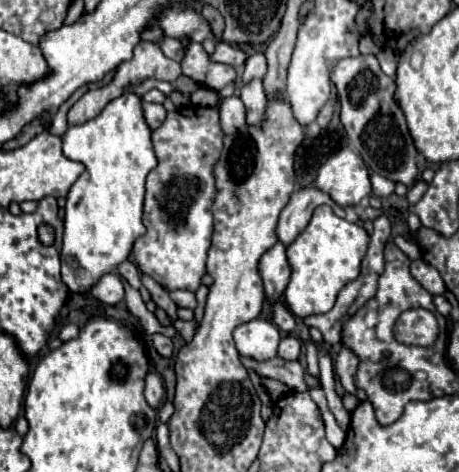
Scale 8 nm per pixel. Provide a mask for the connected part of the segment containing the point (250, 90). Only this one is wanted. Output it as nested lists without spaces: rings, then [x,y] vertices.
[[[251,79],[249,83],[245,83],[241,87],[241,99],[247,107],[247,123],[255,125],[263,121],[263,111],[265,111],[265,89],[263,89],[263,81],[261,79]]]

